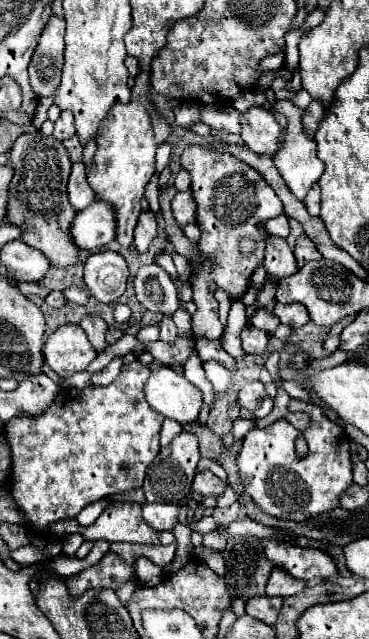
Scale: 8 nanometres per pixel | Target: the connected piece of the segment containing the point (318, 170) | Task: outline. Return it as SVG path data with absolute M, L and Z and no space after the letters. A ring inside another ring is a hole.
M287 100L275 102L273 108L275 108L277 112L281 112L283 116L287 116L285 146L273 156L273 162L275 162L277 170L279 170L279 174L283 176L287 188L293 192L293 196L295 196L297 200L303 200L305 194L309 192L309 188L311 188L315 182L319 182L319 178L321 178L321 174L323 174L323 170L325 170L325 164L317 158L315 140L311 140L311 138L307 138L307 136L303 134L303 128L301 128L301 116L303 116L303 110L297 108L293 102L287 102Z

